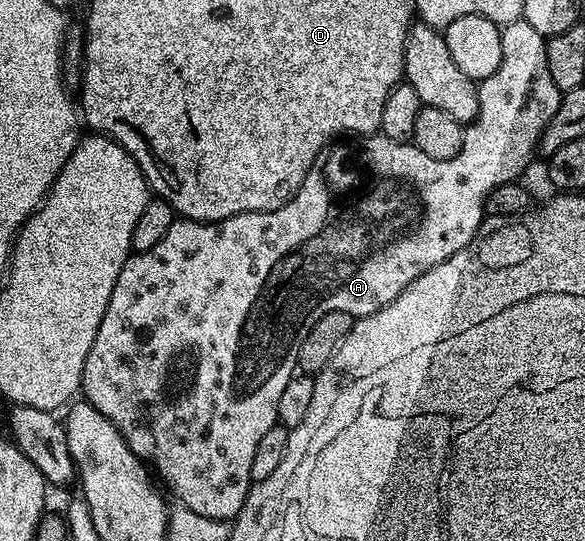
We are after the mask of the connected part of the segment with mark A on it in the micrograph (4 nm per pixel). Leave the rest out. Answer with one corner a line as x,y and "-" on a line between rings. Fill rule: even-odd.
522,19
502,26
501,67
497,67
497,71
493,71
493,75
489,75
489,79
478,82
477,88
479,91
479,110
477,111
475,120
464,128
461,151
457,155
453,155
453,159
434,161
433,159
429,159
429,155
418,152
414,144
391,141
389,138
382,135
363,135
358,139
339,139
328,145
323,152
317,155
313,167
305,175
305,179
301,183
301,187
295,192
295,196
285,202
280,209
265,211
264,213
242,213
241,215
233,215
224,221
188,221
186,219
176,219
169,227
169,231
165,231
165,239
161,239
161,243
157,243
157,247
153,247
148,253
132,252
131,256
128,257
125,267
121,267
121,275
117,275
117,283
113,287
113,295
109,295
109,307
105,307
105,319
101,319
101,327
97,327
97,339
93,339
93,347
89,347
89,355
85,359
85,367
83,368
81,393
90,405
97,407
97,411
101,411
101,415
105,415
105,419
109,419
109,423
113,423
113,427
119,429
119,433
125,439
125,443
129,443
131,450
133,450
144,463
153,467
158,480
162,482
165,489
165,484
167,484
168,490
166,489
166,492
168,494
171,492
172,495
176,497
174,500
178,502
178,504
185,506
189,511
197,511
197,515
205,515
205,519
213,519
214,521
222,521
224,523
234,522
253,484
251,472
253,471
253,455
257,452
257,443
261,443
261,438
269,432
269,427
273,427
278,422
277,402
281,400
281,391
285,391
285,383
289,383
289,379
296,372
297,351
301,347
305,335
309,335
309,327
313,327
313,323
317,323
317,319
321,319
321,315
329,315
329,311
345,311
350,317
358,319
365,315
373,315
373,311
381,311
381,307
393,303
393,299
397,299
401,295
401,291
405,291
405,287
409,287
409,283
416,281
422,273
428,273
433,267
445,263
450,257
457,255
457,251
461,251
465,246
470,245
472,239
475,238
475,232
477,232
479,226
482,225
485,220
488,195
497,187
501,187
510,181
519,181
520,178
522,178
521,175
526,171
527,164
531,161
531,156
536,156
539,148
539,140
545,131
545,127
549,121
553,119
553,115
557,115
559,102
561,100
561,90
557,87
557,83
553,83
553,75
549,75
547,38
542,37
534,27
529,27
529,23

